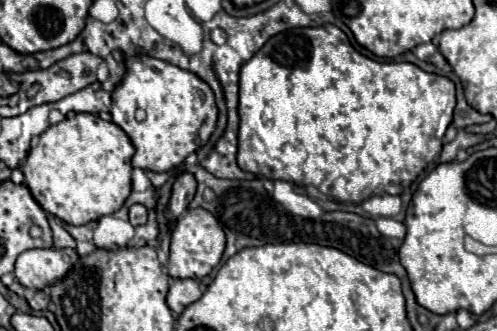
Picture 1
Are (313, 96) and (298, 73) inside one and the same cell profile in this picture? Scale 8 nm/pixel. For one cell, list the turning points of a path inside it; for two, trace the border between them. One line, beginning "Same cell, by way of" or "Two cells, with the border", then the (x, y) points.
Same cell, by way of (306, 96)

